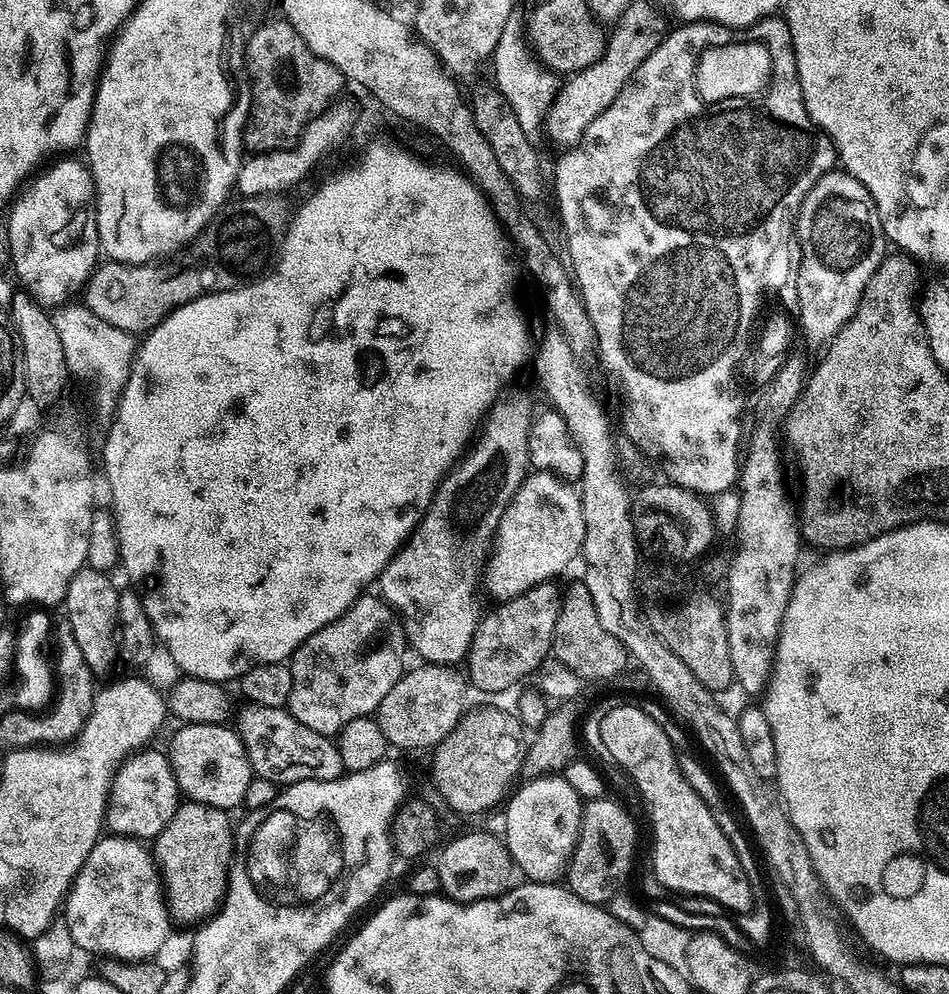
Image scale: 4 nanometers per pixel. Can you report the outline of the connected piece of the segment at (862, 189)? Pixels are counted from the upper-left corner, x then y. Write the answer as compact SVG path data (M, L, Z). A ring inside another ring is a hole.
M833 170L827 172L815 186L808 191L800 213L796 216L795 239L798 241L798 252L804 257L798 260L800 265L800 298L796 300L799 308L798 328L803 339L812 344L827 346L832 343L842 330L846 321L858 310L858 302L866 290L866 282L870 282L870 274L878 270L878 266L886 255L886 237L882 230L882 222L878 218L878 210L874 206L874 198L870 198L870 190L858 182L848 172Z

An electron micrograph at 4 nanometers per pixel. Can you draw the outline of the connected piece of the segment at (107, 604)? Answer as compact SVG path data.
M89 566L82 567L74 578L70 578L70 586L64 595L63 615L68 617L74 642L78 642L78 650L82 650L82 658L86 658L89 673L108 672L112 663L118 660L118 621L120 611L118 602L120 592L112 585L111 575Z

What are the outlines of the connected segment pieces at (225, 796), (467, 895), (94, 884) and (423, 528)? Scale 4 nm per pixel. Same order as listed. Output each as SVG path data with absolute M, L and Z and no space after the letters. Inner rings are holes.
M185 723L173 734L166 755L180 791L189 801L225 810L239 809L243 805L246 786L250 786L254 773L235 727Z
M475 830L465 836L456 836L446 844L439 849L440 860L435 861L435 866L443 895L449 900L469 904L475 900L488 900L491 896L501 896L513 887L512 875L515 877L518 869L501 837Z
M101 835L100 841L90 850L82 870L76 876L72 889L62 905L62 922L70 930L77 949L81 953L93 952L99 958L111 958L121 962L148 962L155 952L164 948L172 932L173 917L166 899L166 887L158 861L147 843L130 836Z
M505 391L489 408L488 415L479 425L478 435L471 441L470 447L436 487L436 493L433 494L424 517L420 519L420 525L392 555L392 561L380 571L379 595L392 607L393 612L407 621L404 624L404 635L411 651L413 648L421 656L421 661L456 666L459 665L459 660L461 663L468 655L472 636L482 619L480 600L476 595L480 592L480 584L482 588L482 581L493 555L496 531L514 494L530 471L530 434L533 419L531 398L524 392Z

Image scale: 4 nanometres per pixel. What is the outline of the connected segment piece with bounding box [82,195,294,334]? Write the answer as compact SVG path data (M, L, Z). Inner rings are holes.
M283 195L233 199L217 212L215 218L196 235L191 244L167 258L146 264L97 263L82 288L84 307L98 314L102 322L110 322L110 326L118 330L147 334L160 325L175 308L186 306L186 302L194 302L215 292L236 292L247 284L263 280L266 273L275 269L278 263L278 253L288 236L288 228L294 217L293 209L288 209L284 200L287 199Z

